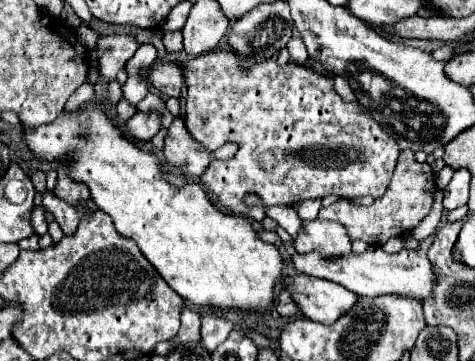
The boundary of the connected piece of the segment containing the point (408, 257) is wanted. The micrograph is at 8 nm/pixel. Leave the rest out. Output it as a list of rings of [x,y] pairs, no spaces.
[[[433,233],[424,240],[420,251],[404,249],[396,255],[388,255],[382,251],[382,247],[368,247],[362,253],[346,253],[346,255],[322,255],[320,251],[310,253],[294,253],[292,263],[298,273],[306,273],[312,277],[322,277],[328,281],[334,281],[338,285],[344,285],[348,291],[364,297],[376,297],[384,293],[396,293],[396,295],[412,295],[414,299],[424,301],[434,287],[434,271],[428,263],[426,253],[436,237]]]

